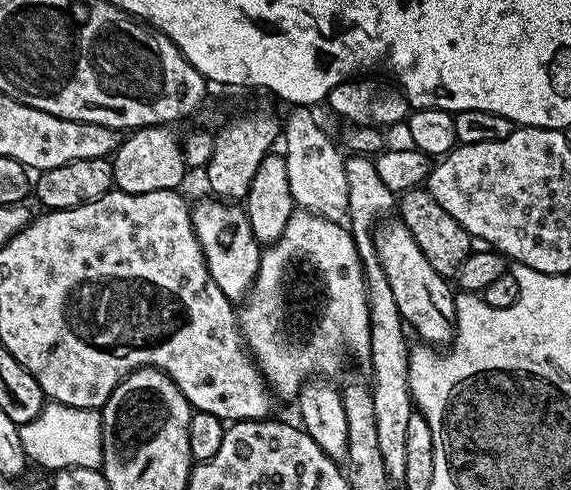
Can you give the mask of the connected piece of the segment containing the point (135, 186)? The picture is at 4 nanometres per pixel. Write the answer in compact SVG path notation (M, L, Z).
M164 126L138 128L119 141L118 147L111 157L112 179L115 187L121 192L130 194L146 194L154 190L176 190L181 186L186 173L184 153L179 139L168 133Z

